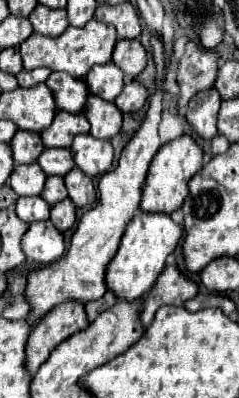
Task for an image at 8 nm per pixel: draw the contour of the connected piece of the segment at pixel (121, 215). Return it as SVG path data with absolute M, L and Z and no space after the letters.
M155 82L155 92L149 100L149 110L147 110L147 116L141 128L133 134L133 138L123 148L119 166L101 176L99 200L93 206L93 210L87 210L81 216L67 254L29 274L25 296L31 304L31 316L35 320L43 318L51 308L55 308L57 304L65 300L79 300L85 304L89 300L101 298L107 292L105 290L105 266L109 266L109 258L113 258L113 254L117 252L117 246L119 246L119 240L121 240L121 234L127 222L139 210L141 190L147 178L149 164L161 146L159 132L157 132L161 124L161 106L163 106L163 88L161 88L161 82Z

